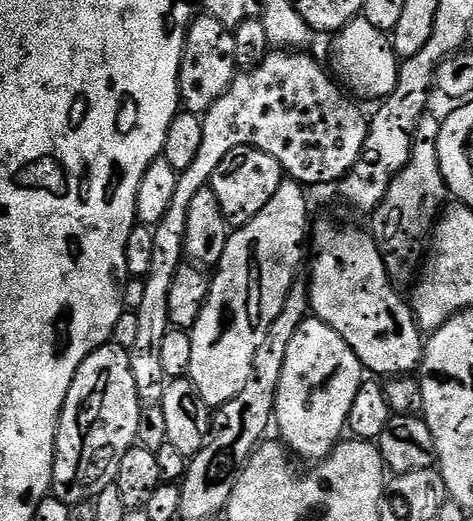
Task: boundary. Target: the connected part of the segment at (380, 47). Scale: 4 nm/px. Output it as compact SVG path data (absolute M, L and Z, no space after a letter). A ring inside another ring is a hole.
M357 16L345 24L341 30L335 31L333 38L336 39L332 42L333 67L331 66L331 69L335 77L357 99L383 100L390 96L390 92L394 92L400 62L396 57L396 51L392 48L389 35L385 31L374 28L374 24L370 24L370 20L366 20L363 16Z

